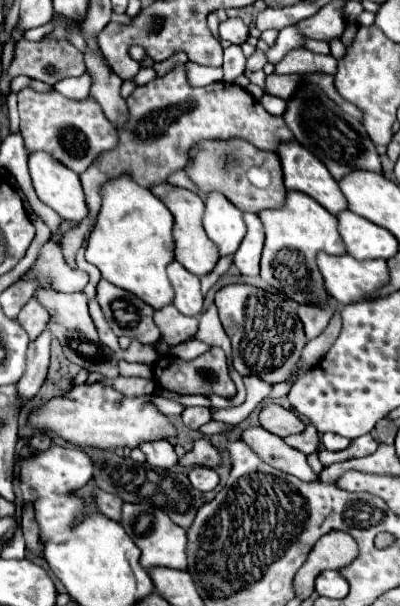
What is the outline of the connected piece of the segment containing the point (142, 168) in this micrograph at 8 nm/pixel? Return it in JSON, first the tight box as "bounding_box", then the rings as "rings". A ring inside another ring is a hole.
{"bounding_box":[57,67,293,267],"rings":[[[183,67],[173,69],[165,77],[153,79],[151,83],[137,87],[131,97],[127,97],[127,105],[131,121],[125,129],[119,129],[119,145],[111,151],[101,153],[93,161],[93,165],[89,165],[89,169],[79,175],[89,213],[83,221],[57,237],[61,253],[69,267],[77,267],[75,255],[83,245],[85,233],[89,231],[93,217],[99,213],[99,187],[105,181],[129,173],[143,187],[159,185],[167,181],[171,173],[187,167],[187,163],[191,161],[191,149],[201,141],[243,139],[263,151],[273,153],[277,153],[281,143],[293,141],[293,133],[285,129],[285,121],[267,113],[251,93],[235,83],[225,81],[211,83],[207,87],[191,87],[185,79]]]}

